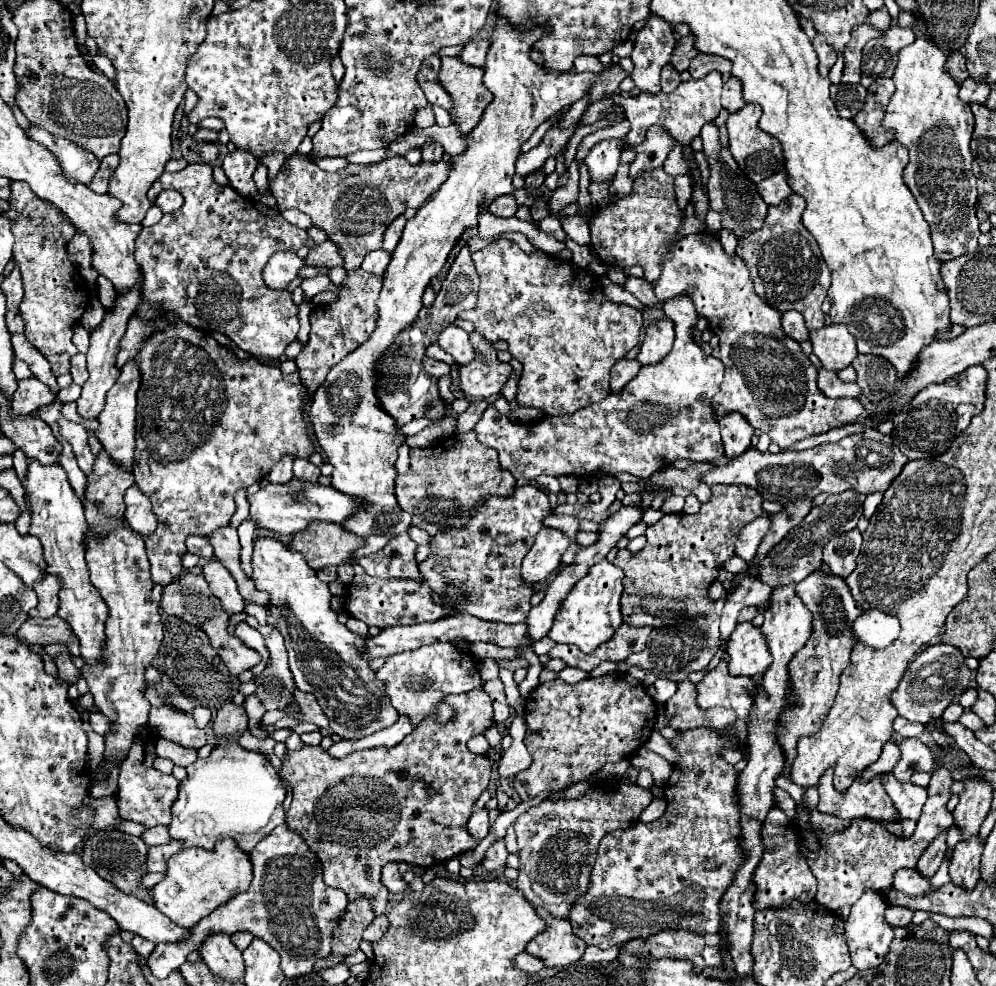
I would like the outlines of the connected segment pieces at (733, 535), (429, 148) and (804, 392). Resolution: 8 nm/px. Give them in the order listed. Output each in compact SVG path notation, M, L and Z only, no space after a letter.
M718 484L718 486L712 486L712 498L710 498L710 502L702 504L702 508L700 508L698 514L694 514L694 516L690 516L690 514L666 514L666 516L662 516L654 526L648 526L648 528L646 528L648 544L644 546L644 550L632 554L628 548L624 548L624 550L618 552L618 556L616 556L614 562L612 562L612 564L616 564L618 568L624 570L624 592L622 592L622 600L620 600L620 604L622 604L622 620L624 620L628 626L650 626L650 628L658 628L658 626L668 626L668 624L680 622L680 620L684 618L684 614L702 614L704 610L710 610L710 608L712 608L712 600L706 598L710 584L718 578L718 572L720 572L722 562L734 556L734 542L736 542L740 530L742 530L746 524L750 524L756 516L760 516L760 512L762 512L762 496L760 496L758 492L754 492L752 488L744 488L744 486L724 486L724 484Z
M436 142L424 144L424 148L422 148L422 162L440 162L442 156L444 156L444 152L442 152L440 144L436 144Z
M698 232L678 240L662 260L662 274L654 284L654 294L660 302L672 300L676 296L688 296L694 302L698 316L704 316L712 332L720 338L720 362L724 364L726 372L720 384L720 392L712 396L714 418L722 418L730 412L738 412L746 418L746 422L752 428L766 432L772 442L776 442L782 450L786 450L798 440L828 432L842 424L850 424L864 414L864 408L856 398L830 400L822 396L822 392L816 388L816 376L818 376L816 366L806 358L800 344L784 334L780 326L780 312L770 308L754 292L746 264L740 260L740 256L724 252L718 234Z

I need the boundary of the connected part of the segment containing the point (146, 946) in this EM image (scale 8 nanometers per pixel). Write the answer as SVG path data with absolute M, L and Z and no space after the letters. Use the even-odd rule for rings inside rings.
M134 936L134 940L132 940L132 948L136 950L138 956L144 956L144 958L150 956L150 952L154 950L154 946L156 946L156 944L152 944L152 942L148 942L148 940L140 938L140 936Z

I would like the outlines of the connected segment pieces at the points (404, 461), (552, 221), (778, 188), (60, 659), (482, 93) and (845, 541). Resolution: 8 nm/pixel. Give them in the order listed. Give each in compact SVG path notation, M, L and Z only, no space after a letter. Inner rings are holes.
M403 444L398 449L398 458L395 464L395 468L398 475L405 474L409 468L409 453L410 448L407 444Z
M546 216L546 218L542 218L542 220L540 220L540 230L546 232L546 234L550 234L550 236L554 236L554 238L560 240L560 242L564 242L564 238L566 238L566 232L562 230L560 220L554 218L554 216Z
M778 172L770 178L764 178L760 184L756 184L756 188L768 206L778 206L784 198L792 194L792 188L786 182L786 172Z
M64 654L64 656L56 656L54 664L56 664L56 670L58 670L58 674L56 674L58 680L62 680L62 682L68 684L68 686L78 682L80 672L78 672L78 668L72 664L70 656L66 656L66 654Z
M442 56L438 82L452 96L450 118L462 134L468 134L480 122L486 104L492 102L492 94L484 86L482 76L484 70L470 68L456 56Z
M852 530L852 532L842 532L840 536L834 536L832 540L828 540L828 544L824 544L824 556L822 562L828 564L828 568L846 578L852 574L852 568L856 568L856 556L860 552L862 546L862 534L860 530Z

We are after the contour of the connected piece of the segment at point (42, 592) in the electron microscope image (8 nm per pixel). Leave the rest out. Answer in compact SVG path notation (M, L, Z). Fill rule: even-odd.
M46 576L40 584L34 584L34 592L38 596L38 606L28 612L30 618L50 618L58 612L58 590L60 580L56 576Z

